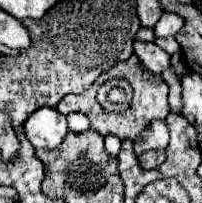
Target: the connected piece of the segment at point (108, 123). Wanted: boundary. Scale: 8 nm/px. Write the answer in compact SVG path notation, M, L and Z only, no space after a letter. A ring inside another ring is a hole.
M134 54L132 58L128 58L126 62L118 62L114 68L110 68L106 74L102 74L86 92L82 94L66 94L60 104L56 106L58 112L62 114L68 114L68 112L82 112L90 118L90 124L96 132L100 132L102 136L106 134L114 134L118 136L120 140L136 140L140 136L142 130L146 130L150 126L152 120L164 120L168 114L170 114L170 106L168 106L168 84L160 78L160 76L152 76L144 70L144 66L140 64L140 58ZM116 76L122 76L126 78L132 86L134 86L134 98L132 98L132 104L130 108L124 112L124 114L116 114L116 112L104 112L100 108L100 104L96 102L98 87L102 86L104 82L110 81Z

